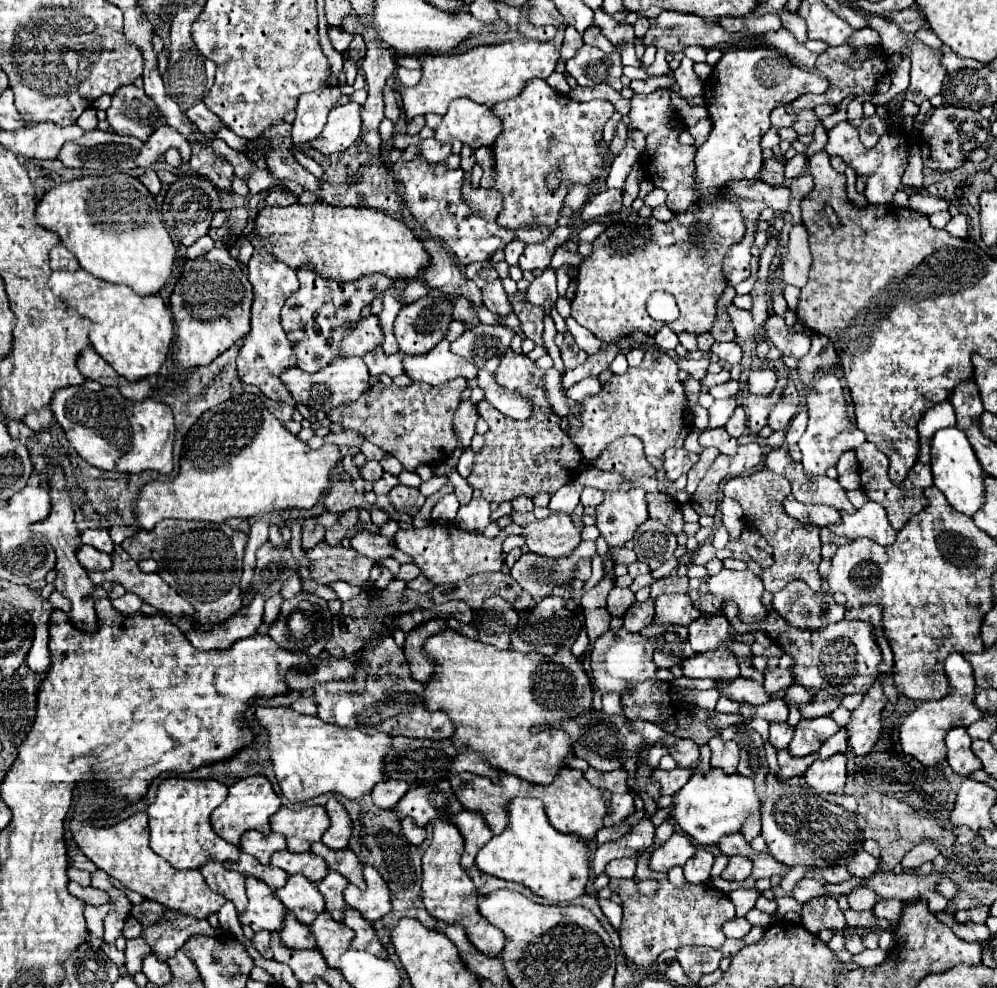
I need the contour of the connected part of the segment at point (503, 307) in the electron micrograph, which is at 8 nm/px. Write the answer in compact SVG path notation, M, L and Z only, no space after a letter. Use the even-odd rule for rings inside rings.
M499 278L493 280L491 284L487 284L481 292L483 292L483 302L485 302L485 306L487 306L493 314L507 316L507 314L513 312L511 304L509 304L509 296L505 294L503 284L501 284Z

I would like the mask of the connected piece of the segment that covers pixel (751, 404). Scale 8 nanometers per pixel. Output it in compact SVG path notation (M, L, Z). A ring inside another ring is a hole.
M749 396L747 398L747 428L751 434L759 434L759 430L767 424L767 416L773 408L773 400L769 396Z

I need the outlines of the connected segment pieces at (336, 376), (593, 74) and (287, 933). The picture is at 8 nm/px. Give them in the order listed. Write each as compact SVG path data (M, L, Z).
M347 358L347 360L335 360L333 364L313 374L303 372L301 368L289 368L287 372L281 374L281 382L287 386L287 390L299 404L307 406L313 412L327 414L331 408L337 408L339 404L345 402L353 402L369 390L369 370L363 358Z
M585 46L577 50L577 54L567 62L567 72L577 80L579 86L595 86L607 82L609 76L621 76L621 50L615 46L611 54L605 54L597 48Z
M287 912L283 928L279 930L279 934L281 934L281 942L287 948L299 948L299 950L301 948L315 948L313 936L309 934L309 928L305 924L297 922L291 912Z

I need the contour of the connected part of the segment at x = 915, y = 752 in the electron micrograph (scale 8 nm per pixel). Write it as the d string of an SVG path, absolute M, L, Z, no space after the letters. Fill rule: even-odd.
M951 652L945 660L945 676L949 680L949 692L945 698L937 700L937 702L923 702L921 706L917 706L903 722L901 730L899 730L899 738L901 738L901 746L903 752L917 758L921 764L925 766L935 766L937 762L941 762L947 754L945 748L945 734L951 728L957 726L971 726L975 720L979 720L981 710L973 706L973 698L975 698L975 678L973 678L973 668L969 664L969 660L963 658L963 654L959 652Z

